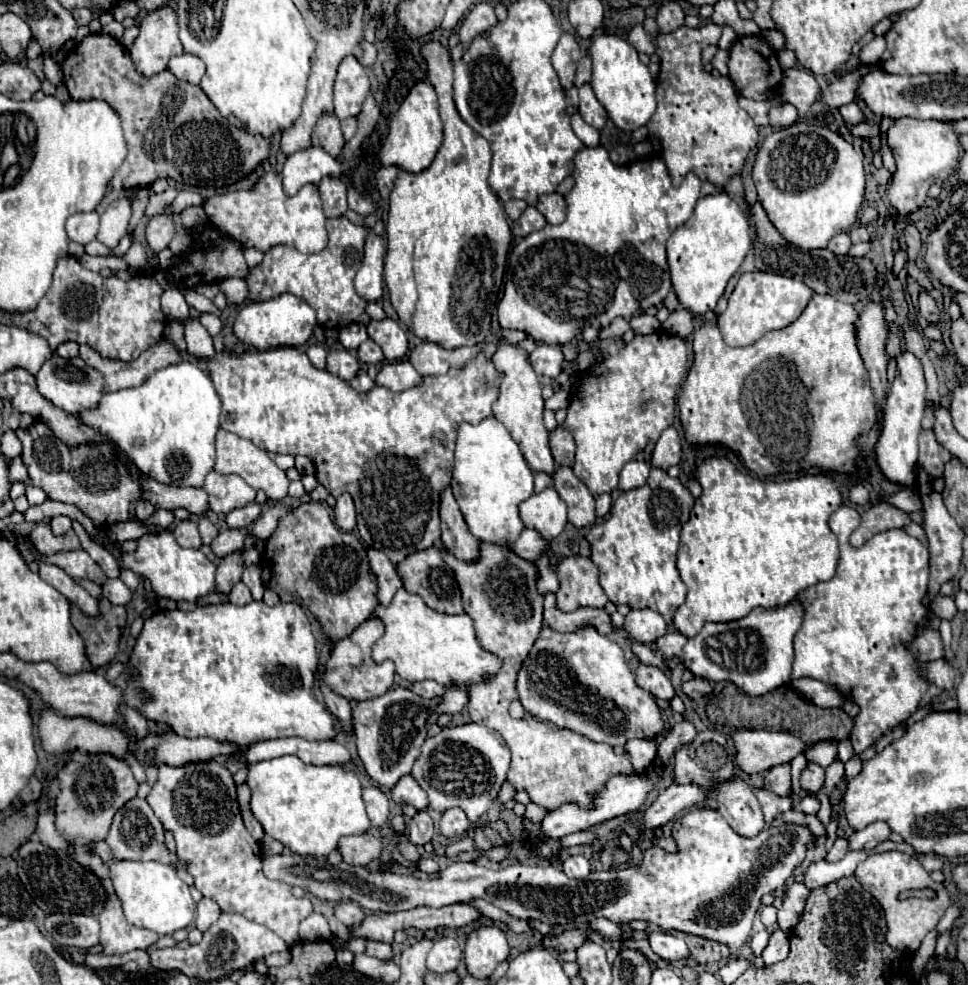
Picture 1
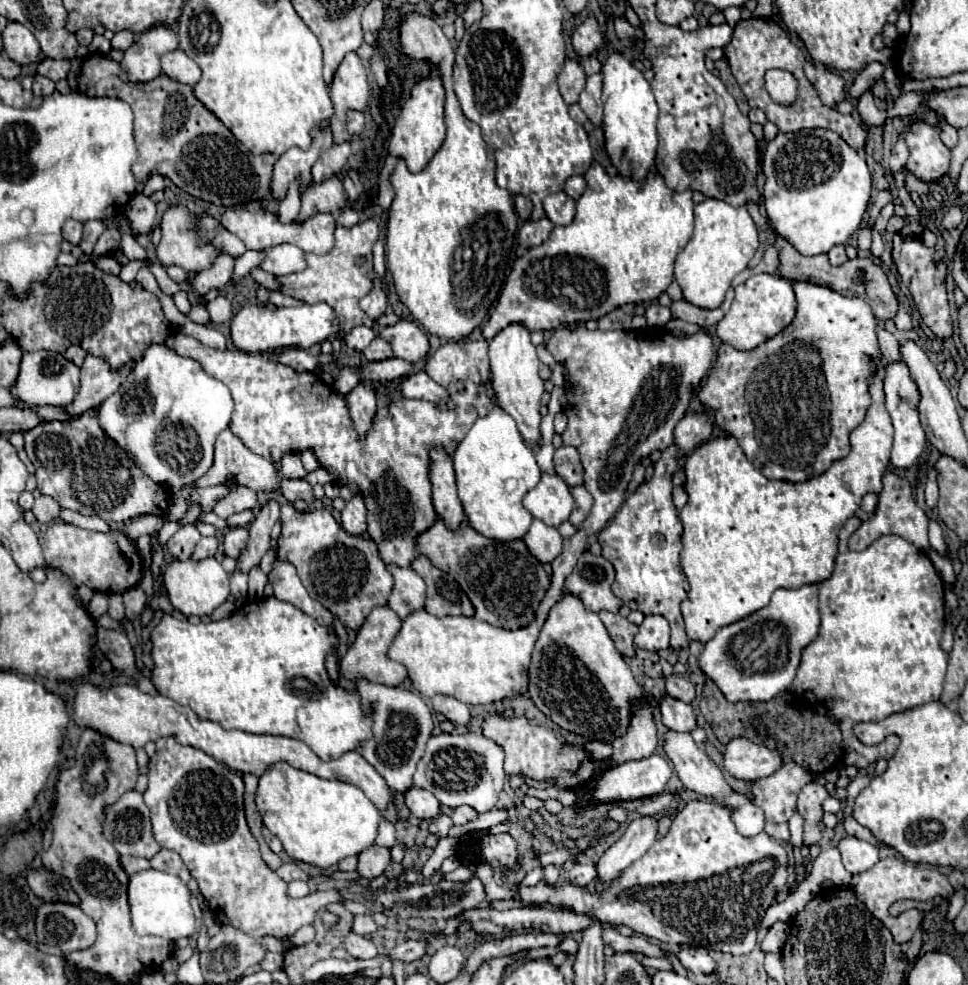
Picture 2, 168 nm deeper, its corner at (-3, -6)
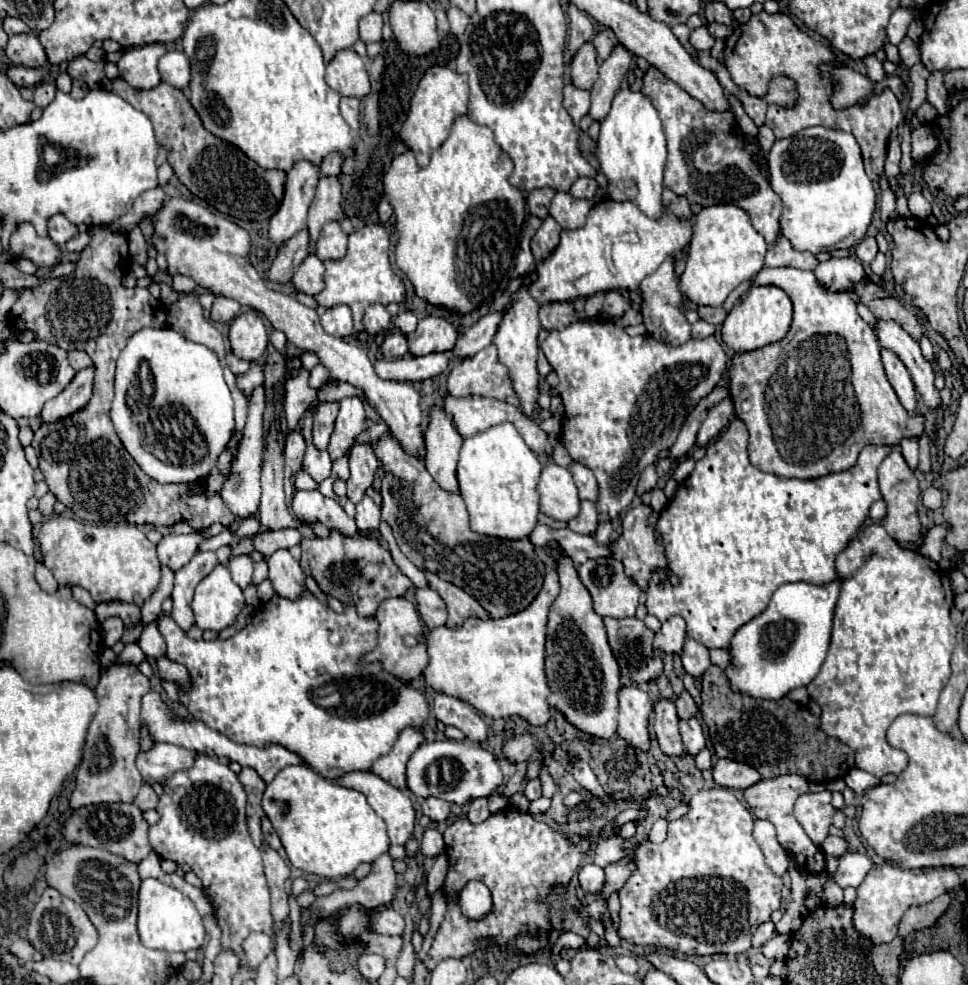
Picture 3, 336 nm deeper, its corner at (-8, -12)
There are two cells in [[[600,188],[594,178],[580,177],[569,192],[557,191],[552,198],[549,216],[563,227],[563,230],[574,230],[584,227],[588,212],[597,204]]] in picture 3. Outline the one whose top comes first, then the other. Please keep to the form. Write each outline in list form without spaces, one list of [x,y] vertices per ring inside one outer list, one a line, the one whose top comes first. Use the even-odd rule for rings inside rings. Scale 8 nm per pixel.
[[[580,177],[572,185],[570,194],[578,199],[593,199],[598,197],[596,191],[600,193],[600,188],[594,178]]]
[[[557,191],[552,198],[549,216],[563,227],[563,230],[574,230],[584,227],[588,212],[597,204],[598,199],[578,199],[570,192]]]

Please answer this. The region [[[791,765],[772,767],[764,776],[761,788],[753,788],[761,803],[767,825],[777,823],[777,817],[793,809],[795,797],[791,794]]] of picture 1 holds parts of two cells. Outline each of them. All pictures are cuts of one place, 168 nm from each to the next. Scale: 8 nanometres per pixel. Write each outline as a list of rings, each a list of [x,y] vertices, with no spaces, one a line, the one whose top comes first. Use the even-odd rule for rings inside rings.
[[[780,764],[777,767],[772,767],[764,776],[764,784],[761,788],[779,797],[791,796],[790,769],[791,765],[789,764]]]
[[[753,788],[754,793],[757,795],[758,802],[761,803],[763,817],[767,825],[777,823],[777,817],[784,812],[793,809],[793,802],[795,797],[779,797],[778,795],[771,794],[764,788]]]

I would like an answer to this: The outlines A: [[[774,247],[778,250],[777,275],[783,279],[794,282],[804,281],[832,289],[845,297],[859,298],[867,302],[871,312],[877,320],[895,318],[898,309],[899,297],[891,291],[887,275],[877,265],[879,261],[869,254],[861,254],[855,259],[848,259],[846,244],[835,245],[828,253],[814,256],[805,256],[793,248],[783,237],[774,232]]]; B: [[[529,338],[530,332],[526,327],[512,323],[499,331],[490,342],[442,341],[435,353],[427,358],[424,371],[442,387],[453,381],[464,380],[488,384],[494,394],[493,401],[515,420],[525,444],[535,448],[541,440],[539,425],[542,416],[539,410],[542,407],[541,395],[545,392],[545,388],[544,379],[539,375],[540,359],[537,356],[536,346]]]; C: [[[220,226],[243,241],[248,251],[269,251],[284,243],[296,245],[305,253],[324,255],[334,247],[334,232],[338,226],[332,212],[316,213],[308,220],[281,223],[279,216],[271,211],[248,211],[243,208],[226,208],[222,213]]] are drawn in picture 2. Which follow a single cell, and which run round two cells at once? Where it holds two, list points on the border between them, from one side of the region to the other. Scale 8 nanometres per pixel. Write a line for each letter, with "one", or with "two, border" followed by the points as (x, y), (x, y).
A: two, border (826, 253), (833, 264), (841, 264), (848, 259)
B: two, border (488, 342), (487, 355), (491, 373), (489, 384)
C: one

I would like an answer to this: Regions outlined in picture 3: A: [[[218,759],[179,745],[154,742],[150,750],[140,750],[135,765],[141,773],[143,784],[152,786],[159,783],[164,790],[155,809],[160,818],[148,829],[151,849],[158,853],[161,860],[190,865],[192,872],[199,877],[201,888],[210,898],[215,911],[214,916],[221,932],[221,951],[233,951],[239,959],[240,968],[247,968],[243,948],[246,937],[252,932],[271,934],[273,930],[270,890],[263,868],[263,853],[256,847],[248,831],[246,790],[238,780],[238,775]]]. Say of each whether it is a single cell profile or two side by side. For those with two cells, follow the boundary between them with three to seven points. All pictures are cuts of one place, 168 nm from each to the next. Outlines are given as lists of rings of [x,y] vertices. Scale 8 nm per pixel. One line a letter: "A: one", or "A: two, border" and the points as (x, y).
A: two, border (198, 753), (191, 766), (175, 772), (163, 786)

